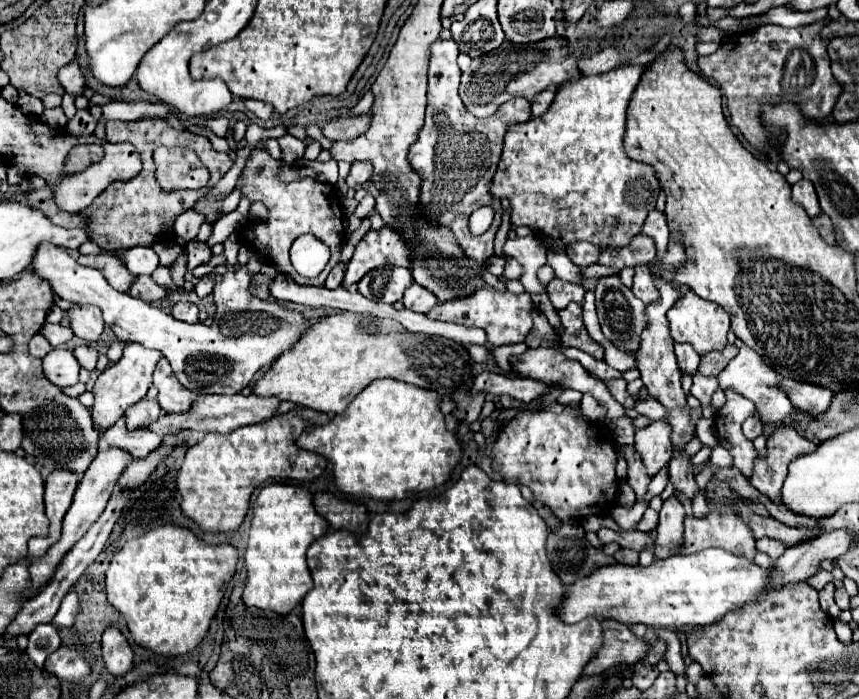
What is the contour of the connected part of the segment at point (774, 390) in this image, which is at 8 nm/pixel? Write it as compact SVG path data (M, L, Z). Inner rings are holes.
M743 345L739 349L739 355L729 361L729 365L719 373L717 379L719 379L719 389L723 389L723 391L733 389L735 393L751 399L757 407L757 415L761 417L761 421L777 423L777 421L783 421L793 415L791 401L787 399L787 395L783 395L783 391L779 391L777 373L769 365L765 365L765 361L747 345Z

